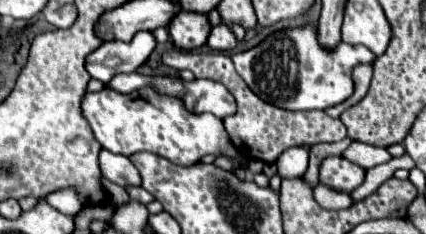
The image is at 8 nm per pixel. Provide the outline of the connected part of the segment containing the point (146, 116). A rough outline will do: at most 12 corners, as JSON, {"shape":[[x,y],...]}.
{"shape":[[146,87],[86,93],[96,141],[178,165],[244,159],[218,117]]}

